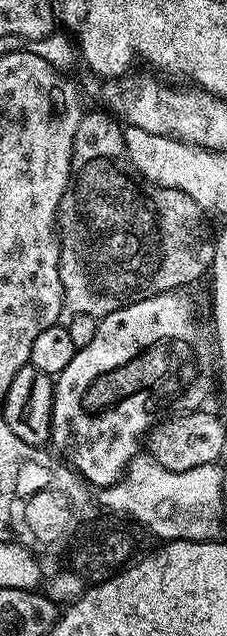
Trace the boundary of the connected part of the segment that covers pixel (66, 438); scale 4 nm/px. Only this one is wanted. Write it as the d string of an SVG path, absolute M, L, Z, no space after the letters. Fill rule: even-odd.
M175 291L155 293L152 297L126 305L124 309L113 311L110 315L112 322L136 321L139 325L129 326L124 337L111 337L108 341L106 332L101 331L93 335L93 343L89 343L89 347L84 349L76 349L69 367L65 367L65 371L58 374L51 403L50 444L55 445L54 452L70 465L88 486L110 487L119 482L132 457L140 452L141 442L160 421L204 408L205 403L197 403L195 399L191 401L191 393L185 389L189 381L181 383L177 381L177 377L173 383L175 389L169 395L169 411L159 411L159 395L151 395L153 391L141 395L143 401L139 403L139 409L135 409L135 399L127 401L127 397L123 397L127 395L129 385L125 383L125 387L119 387L119 363L125 363L125 359L129 359L133 351L139 351L139 347L155 347L171 335L183 335L189 331L209 335L204 323L191 317L186 299L179 296L183 295Z

